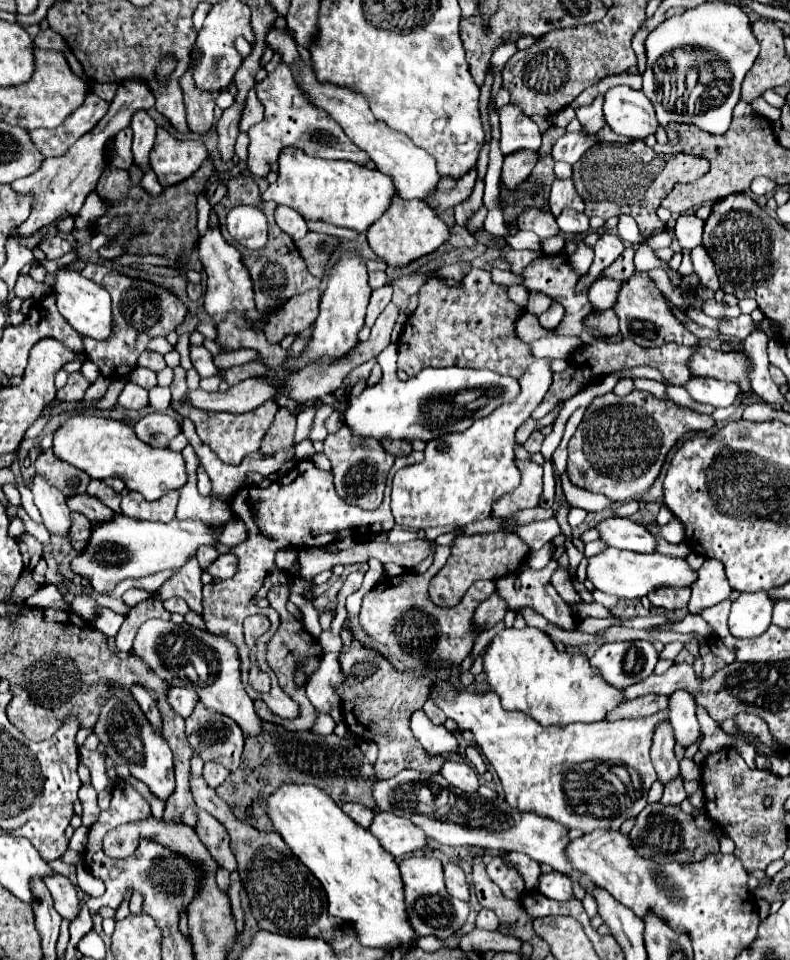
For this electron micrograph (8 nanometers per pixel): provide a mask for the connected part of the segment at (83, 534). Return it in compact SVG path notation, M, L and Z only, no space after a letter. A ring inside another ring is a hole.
M72 513L72 527L70 527L70 545L76 549L76 551L82 551L86 545L88 545L88 535L92 535L92 523L80 515L80 513Z

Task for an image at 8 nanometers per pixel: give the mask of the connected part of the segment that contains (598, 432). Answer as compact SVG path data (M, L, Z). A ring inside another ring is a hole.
M632 391L626 397L606 393L586 409L584 421L570 439L568 477L576 487L602 493L614 503L634 499L652 487L668 451L682 435L710 431L714 423L712 415L696 413L690 407L658 399L646 391Z

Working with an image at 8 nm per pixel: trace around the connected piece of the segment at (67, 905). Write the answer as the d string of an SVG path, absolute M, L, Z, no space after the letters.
M54 873L48 879L44 879L44 885L52 893L54 909L66 919L76 919L80 901L78 901L78 895L76 895L76 887L70 883L70 879L60 875L60 873Z

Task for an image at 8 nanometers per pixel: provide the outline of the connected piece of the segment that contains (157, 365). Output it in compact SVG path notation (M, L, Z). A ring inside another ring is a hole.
M144 351L144 353L140 355L140 359L138 359L138 365L140 365L140 367L148 367L148 369L152 369L152 371L156 371L156 373L166 367L164 357L162 357L160 353L154 353L154 351Z

